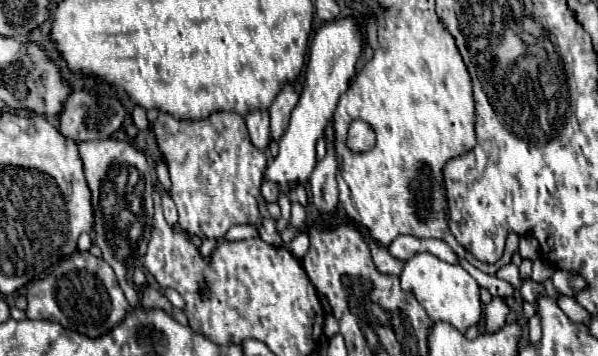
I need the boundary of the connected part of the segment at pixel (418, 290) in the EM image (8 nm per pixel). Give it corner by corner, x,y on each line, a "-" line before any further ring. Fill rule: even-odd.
416,253
406,261
400,273
400,283
404,291
412,291
416,295
432,321
446,321
464,333
468,327
478,325
482,319
480,287
474,277
470,277
460,265
440,261
432,253

